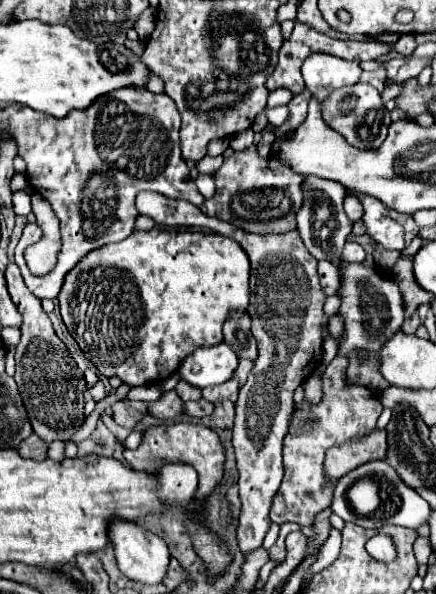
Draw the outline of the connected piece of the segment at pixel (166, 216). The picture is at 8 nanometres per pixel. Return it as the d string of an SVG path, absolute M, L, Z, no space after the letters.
M150 191L138 193L136 209L140 211L140 215L148 215L162 225L206 227L218 235L226 235L238 241L250 259L250 305L246 311L252 319L252 335L258 343L258 357L236 401L236 421L232 437L240 473L238 489L242 501L240 525L236 535L242 553L248 555L252 549L262 547L264 535L270 527L268 511L272 505L272 497L282 483L282 441L288 433L294 413L294 391L322 363L320 323L324 319L322 307L326 295L322 293L322 287L318 283L316 261L302 245L296 229L292 233L282 233L280 237L246 233L230 223L204 215L190 201L168 199Z

